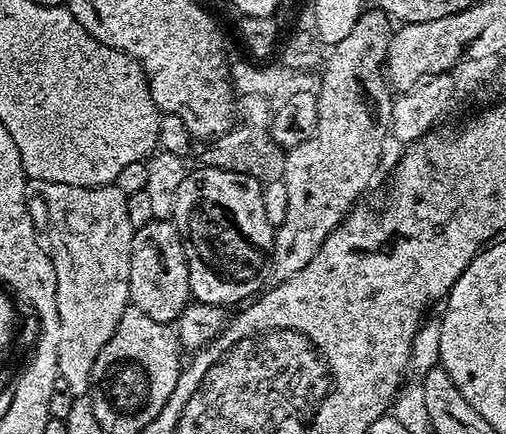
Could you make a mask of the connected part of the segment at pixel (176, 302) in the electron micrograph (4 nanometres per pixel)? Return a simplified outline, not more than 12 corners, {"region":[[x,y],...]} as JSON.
{"region":[[176,225],[134,230],[129,300],[176,323],[190,305]]}

